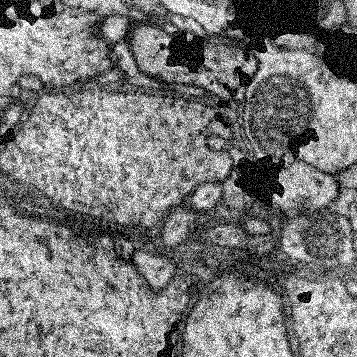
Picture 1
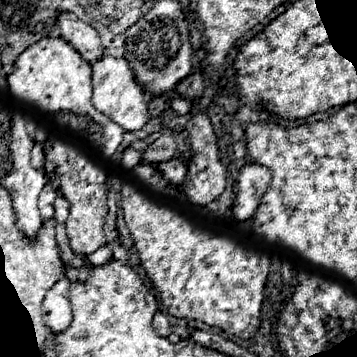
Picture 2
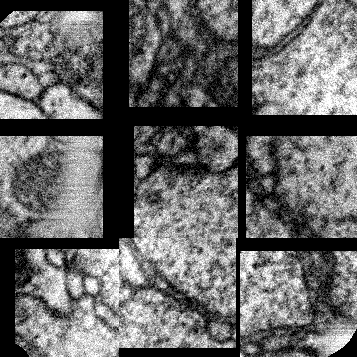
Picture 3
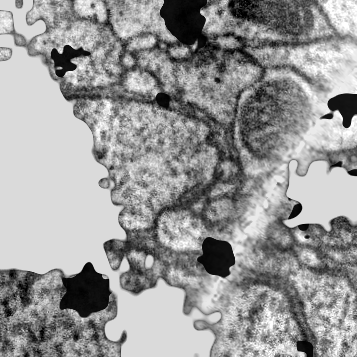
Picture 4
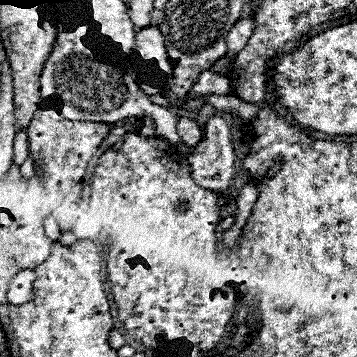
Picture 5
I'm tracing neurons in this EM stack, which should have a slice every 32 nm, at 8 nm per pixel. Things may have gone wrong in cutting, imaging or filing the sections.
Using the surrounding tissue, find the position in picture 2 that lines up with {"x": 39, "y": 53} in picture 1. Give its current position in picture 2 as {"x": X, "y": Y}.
{"x": 126, "y": 324}

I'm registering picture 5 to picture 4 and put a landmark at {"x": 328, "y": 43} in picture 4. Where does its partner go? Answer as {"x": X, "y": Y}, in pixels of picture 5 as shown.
{"x": 7, "y": 41}

